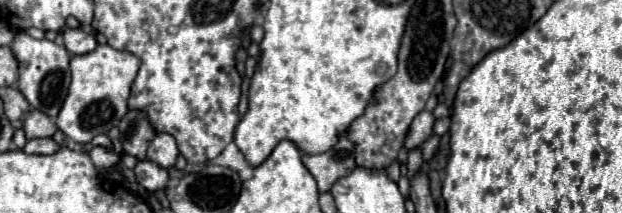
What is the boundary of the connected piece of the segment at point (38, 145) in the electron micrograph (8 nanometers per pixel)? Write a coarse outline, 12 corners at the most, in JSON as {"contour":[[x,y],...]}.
{"contour":[[53,138],[29,140],[27,154],[55,154],[61,146]]}

